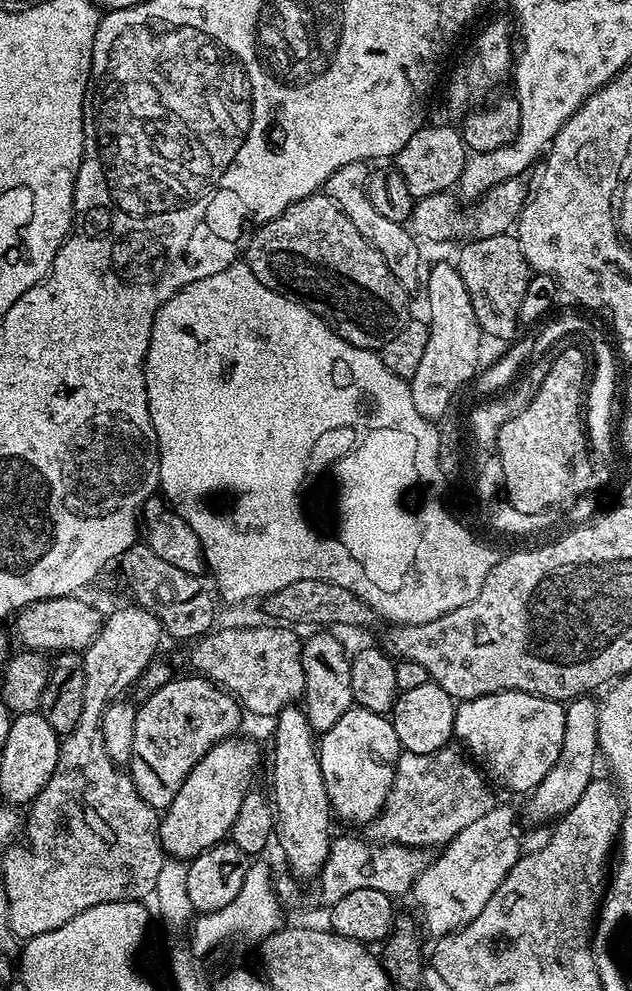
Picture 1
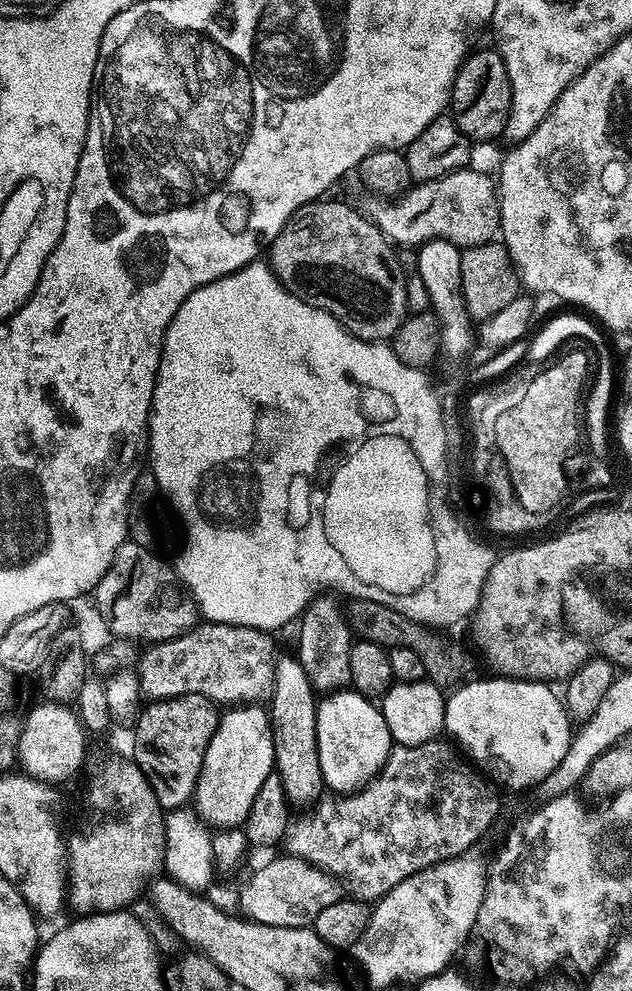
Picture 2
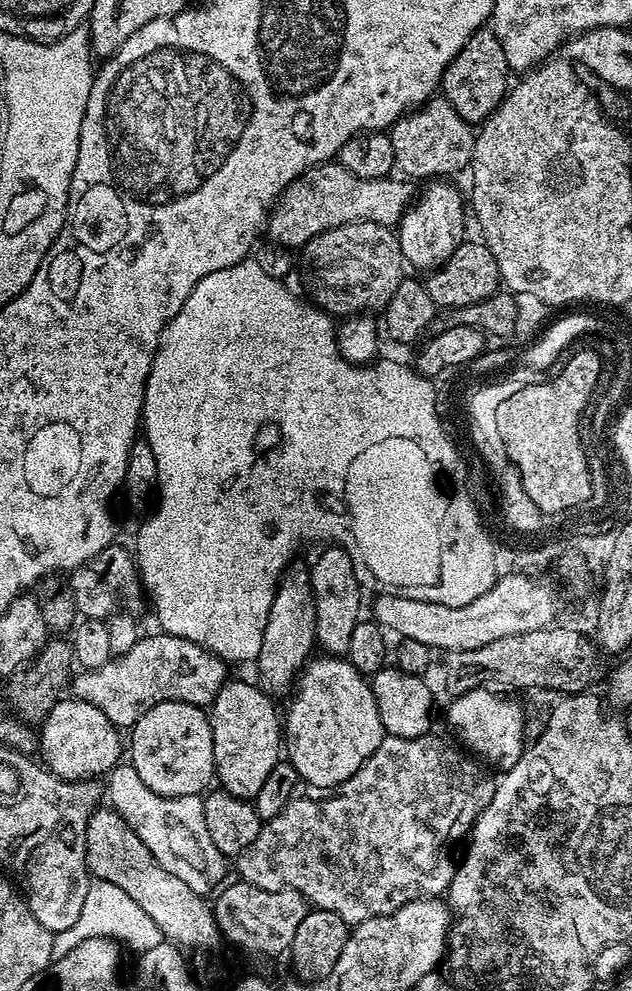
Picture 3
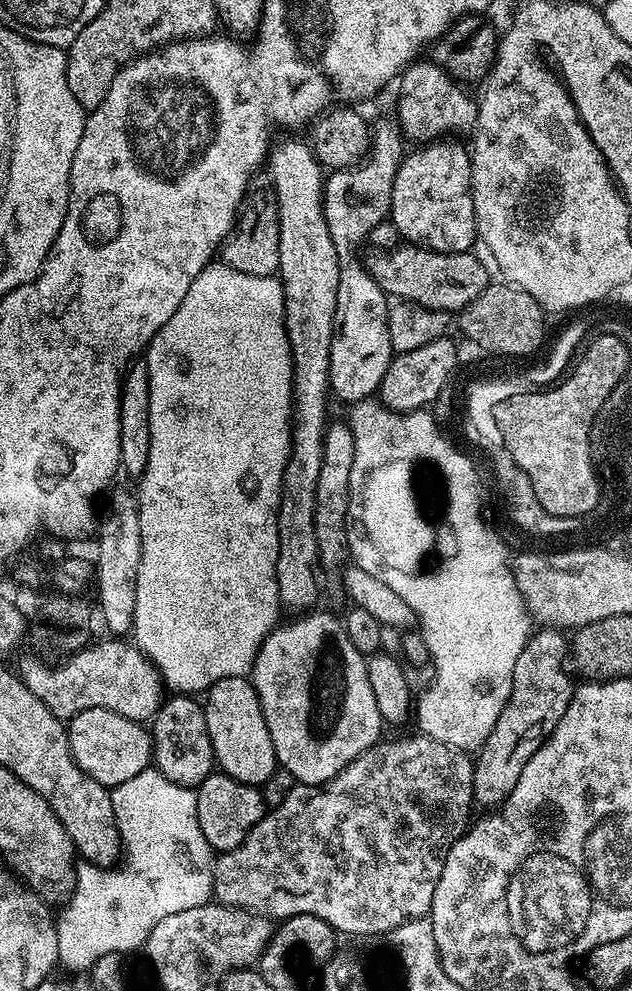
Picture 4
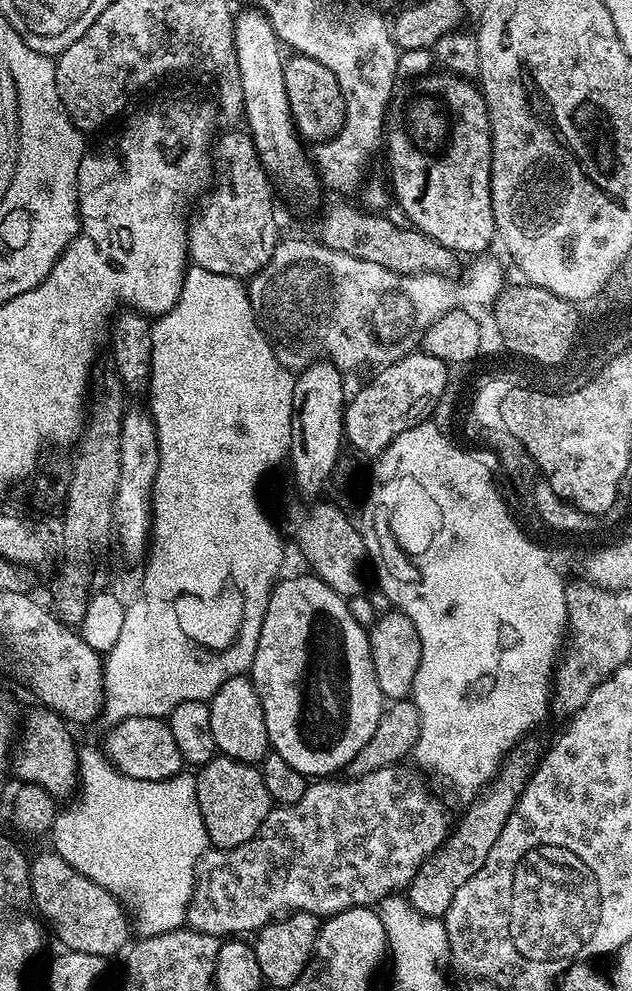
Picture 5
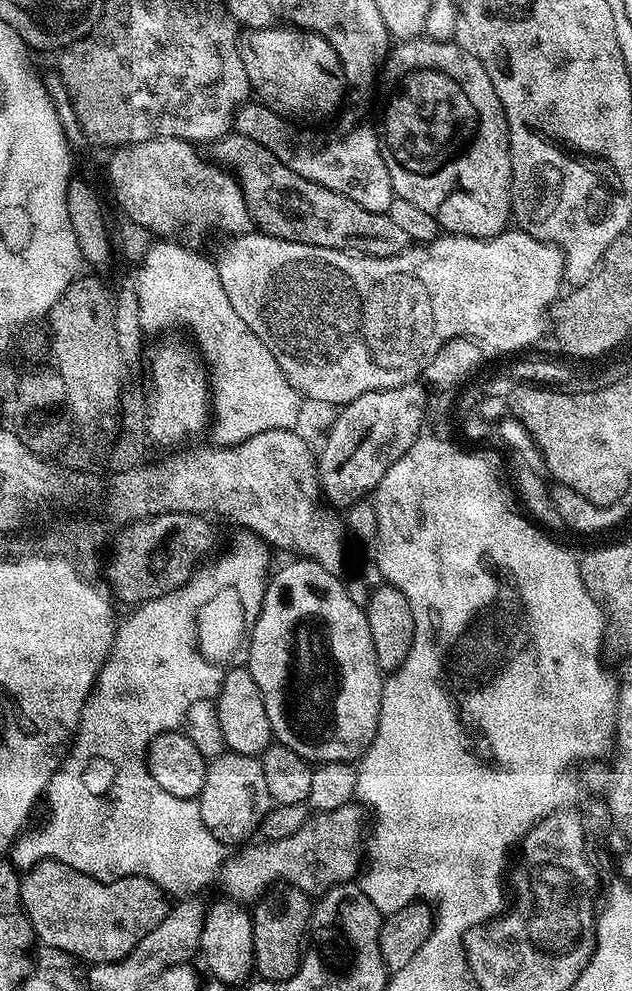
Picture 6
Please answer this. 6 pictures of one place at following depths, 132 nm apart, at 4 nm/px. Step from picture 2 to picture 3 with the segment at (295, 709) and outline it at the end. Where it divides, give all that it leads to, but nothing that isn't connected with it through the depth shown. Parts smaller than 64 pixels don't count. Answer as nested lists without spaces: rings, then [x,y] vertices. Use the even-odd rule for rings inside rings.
[[[293,562],[284,569],[280,583],[276,585],[274,602],[270,602],[270,614],[266,618],[266,630],[262,634],[262,650],[258,650],[254,661],[259,688],[273,698],[287,697],[313,655],[315,644],[316,611],[312,574],[307,563]]]

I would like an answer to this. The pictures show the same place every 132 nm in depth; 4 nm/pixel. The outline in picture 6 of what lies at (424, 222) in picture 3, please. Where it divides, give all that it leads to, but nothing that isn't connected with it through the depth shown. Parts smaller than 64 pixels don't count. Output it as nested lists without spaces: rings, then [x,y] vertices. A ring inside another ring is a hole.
[[[417,38],[414,40],[406,40],[397,43],[395,47],[389,51],[382,65],[382,83],[378,88],[378,100],[380,96],[380,124],[378,123],[378,135],[380,137],[380,149],[382,150],[382,158],[386,162],[386,170],[390,170],[390,182],[392,183],[392,191],[397,197],[400,196],[408,204],[413,204],[420,212],[425,212],[432,220],[437,220],[444,227],[445,233],[454,236],[469,236],[470,238],[478,238],[479,240],[488,240],[491,236],[505,231],[509,227],[512,220],[512,159],[510,158],[510,138],[508,137],[508,123],[506,122],[506,114],[502,110],[502,102],[498,98],[498,90],[494,90],[494,82],[490,82],[490,74],[486,74],[486,70],[482,66],[482,62],[477,58],[476,53],[464,48],[459,42],[448,43],[440,40],[429,40],[427,38]]]

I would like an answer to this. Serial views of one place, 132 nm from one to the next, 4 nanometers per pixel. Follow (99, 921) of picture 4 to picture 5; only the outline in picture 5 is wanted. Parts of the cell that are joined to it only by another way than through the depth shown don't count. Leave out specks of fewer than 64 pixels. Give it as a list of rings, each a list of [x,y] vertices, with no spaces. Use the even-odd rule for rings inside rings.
[[[99,747],[79,749],[80,774],[78,796],[80,804],[69,812],[61,811],[52,824],[50,839],[54,851],[78,872],[92,879],[134,912],[134,932],[137,937],[157,936],[173,932],[185,923],[188,903],[198,875],[200,858],[208,851],[208,835],[202,822],[202,810],[196,805],[196,785],[135,780],[124,776],[108,761]]]

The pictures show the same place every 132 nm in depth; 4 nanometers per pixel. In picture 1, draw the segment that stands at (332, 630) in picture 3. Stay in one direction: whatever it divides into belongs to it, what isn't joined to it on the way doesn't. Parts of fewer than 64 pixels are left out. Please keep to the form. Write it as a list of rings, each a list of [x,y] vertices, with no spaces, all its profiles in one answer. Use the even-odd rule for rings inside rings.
[[[316,630],[312,637],[303,641],[304,646],[304,694],[302,707],[313,733],[323,734],[354,706],[350,690],[350,652],[336,635],[328,630]]]

